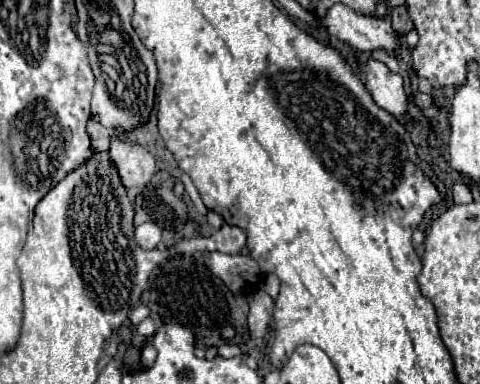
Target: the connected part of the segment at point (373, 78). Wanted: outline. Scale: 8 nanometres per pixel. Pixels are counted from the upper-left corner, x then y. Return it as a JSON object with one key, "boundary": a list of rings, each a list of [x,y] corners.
{"boundary":[[[368,59],[364,71],[366,87],[370,89],[374,101],[394,117],[404,119],[408,113],[408,95],[404,89],[404,79],[398,73],[392,73],[384,63],[376,59]]]}

